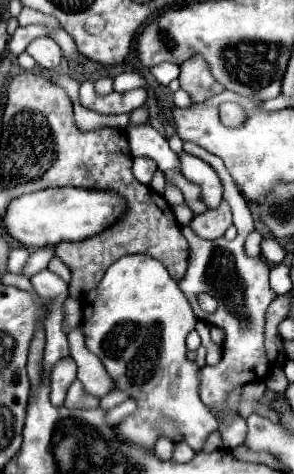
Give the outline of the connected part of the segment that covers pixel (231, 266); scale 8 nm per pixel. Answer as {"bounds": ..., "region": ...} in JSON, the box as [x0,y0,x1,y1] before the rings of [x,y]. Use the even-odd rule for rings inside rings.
{"bounds":[178,141,276,411],"region":[[[184,141],[184,151],[204,159],[218,173],[222,187],[224,187],[224,199],[232,209],[234,225],[238,229],[238,237],[234,241],[228,241],[224,237],[220,237],[216,241],[208,241],[208,239],[198,239],[198,235],[190,227],[182,227],[182,235],[188,241],[190,257],[188,257],[188,273],[178,285],[184,291],[184,295],[188,297],[198,319],[202,319],[210,325],[222,327],[226,331],[222,361],[216,367],[206,365],[200,369],[200,399],[208,407],[220,411],[220,409],[224,409],[226,397],[232,387],[244,385],[250,381],[258,381],[258,379],[266,379],[266,375],[270,373],[270,363],[268,363],[266,351],[264,351],[264,319],[266,319],[264,315],[266,315],[268,305],[276,299],[276,293],[268,285],[268,273],[270,273],[268,263],[262,261],[260,257],[252,259],[244,253],[244,241],[254,231],[254,217],[252,217],[252,211],[250,211],[246,199],[238,191],[232,177],[228,175],[222,159],[218,159],[216,155],[208,153],[206,149],[202,149],[190,141]],[[200,293],[210,293],[218,301],[218,309],[214,313],[206,313],[200,309],[200,305],[198,305]]]}

